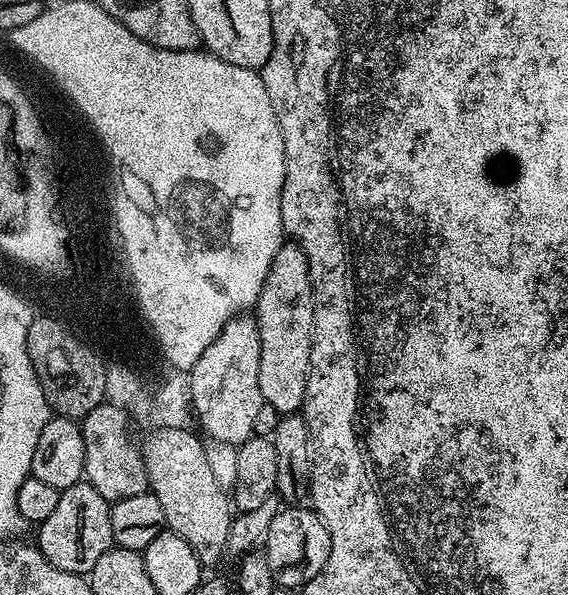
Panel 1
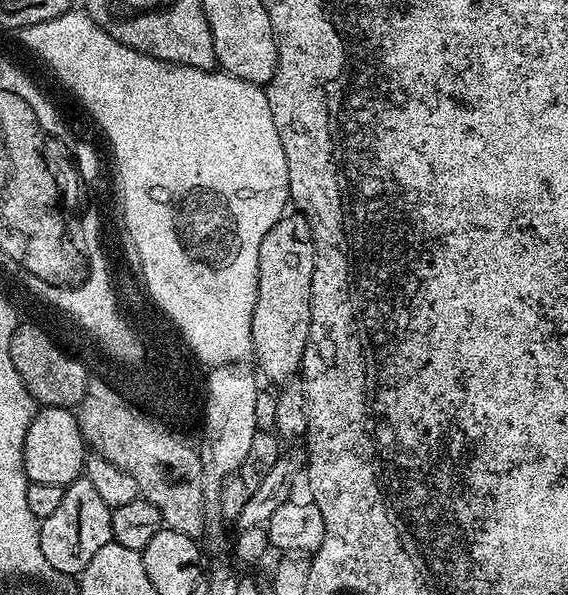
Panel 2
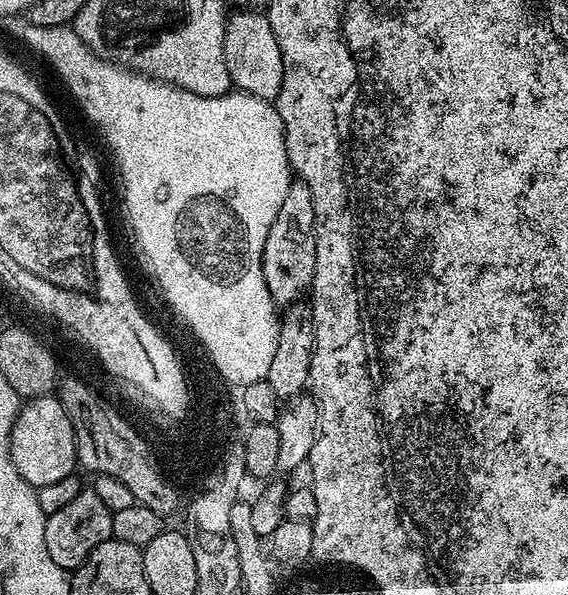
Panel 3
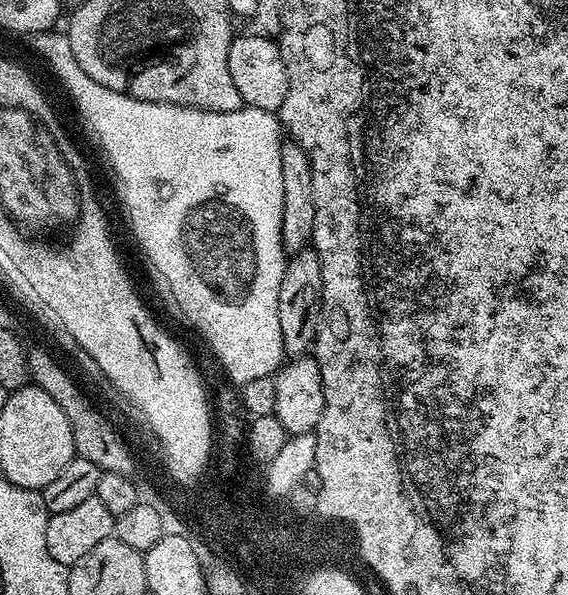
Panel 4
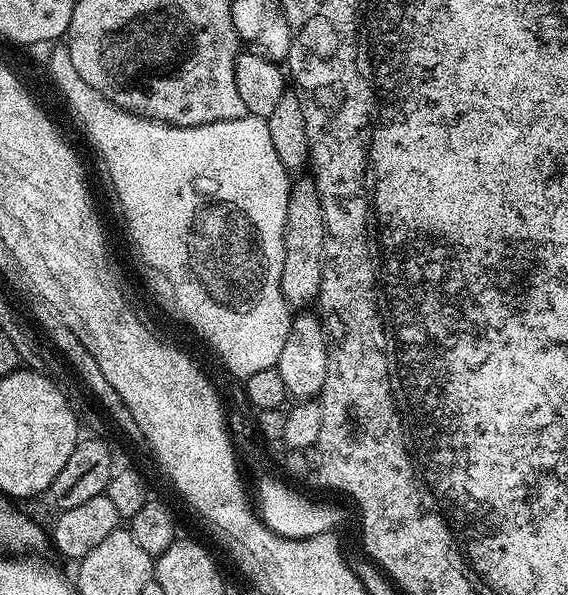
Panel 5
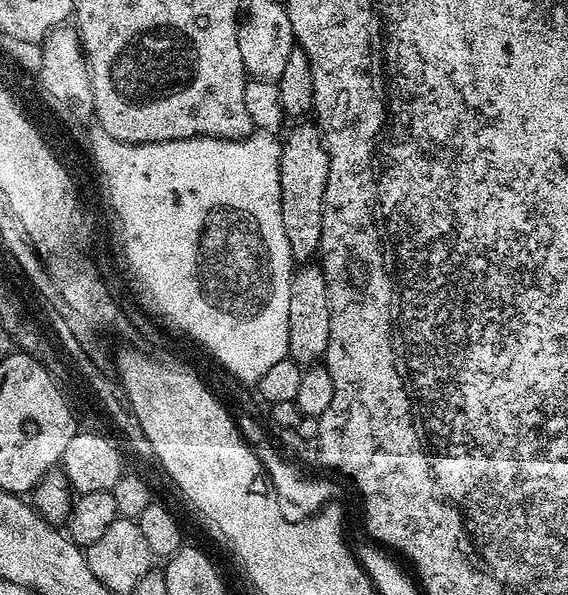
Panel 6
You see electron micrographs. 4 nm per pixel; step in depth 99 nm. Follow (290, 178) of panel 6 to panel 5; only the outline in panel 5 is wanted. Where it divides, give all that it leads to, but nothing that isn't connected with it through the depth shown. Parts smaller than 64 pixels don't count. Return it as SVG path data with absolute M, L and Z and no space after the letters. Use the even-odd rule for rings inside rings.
M304 174L293 179L288 189L286 222L284 223L284 257L282 258L282 294L289 309L308 310L320 299L322 266L324 265L324 219L316 193L316 181Z

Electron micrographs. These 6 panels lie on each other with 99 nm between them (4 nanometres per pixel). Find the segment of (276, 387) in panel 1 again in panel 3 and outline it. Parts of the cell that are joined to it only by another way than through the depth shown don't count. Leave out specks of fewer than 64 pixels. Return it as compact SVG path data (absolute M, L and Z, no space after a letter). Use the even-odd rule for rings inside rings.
M293 179L292 184L286 190L286 198L282 206L278 206L278 218L270 226L266 234L266 246L262 250L262 270L264 281L272 295L272 301L278 306L292 304L300 295L307 293L312 286L312 279L316 273L316 219L314 218L314 198L310 198L310 186L306 186L303 180Z

